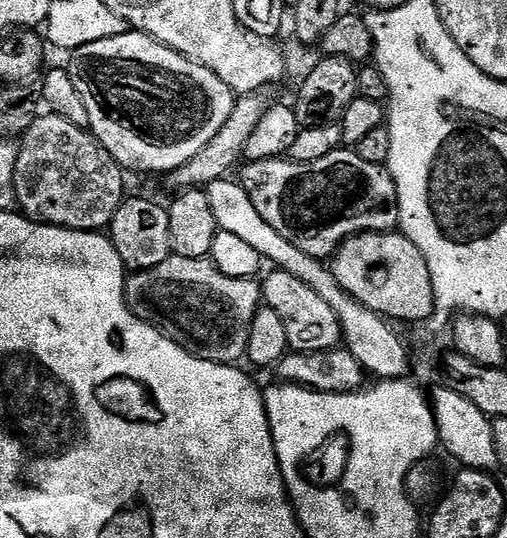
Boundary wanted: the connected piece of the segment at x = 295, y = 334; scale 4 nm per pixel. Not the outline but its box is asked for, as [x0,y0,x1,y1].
[263,271,342,353]

